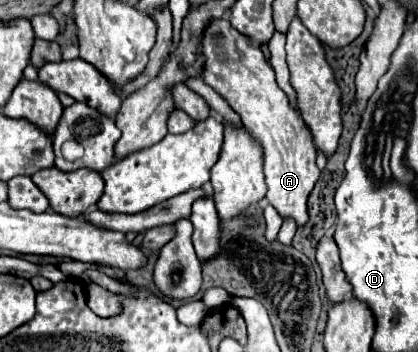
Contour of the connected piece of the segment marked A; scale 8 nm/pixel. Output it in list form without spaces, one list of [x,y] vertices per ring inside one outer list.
[[[212,20],[202,34],[204,68],[202,80],[212,86],[234,112],[240,114],[244,128],[262,146],[264,176],[268,184],[268,202],[282,218],[290,216],[298,226],[306,224],[306,200],[312,192],[320,170],[316,166],[316,148],[306,124],[288,104],[288,96],[280,90],[272,66],[266,62],[262,50],[244,34],[236,32],[228,20]]]

